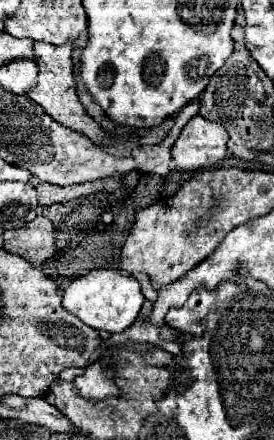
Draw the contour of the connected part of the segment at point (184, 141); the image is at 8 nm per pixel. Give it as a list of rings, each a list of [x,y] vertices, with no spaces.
[[[199,114],[193,116],[171,148],[175,170],[197,172],[219,164],[227,158],[227,140],[229,134],[223,126]]]

